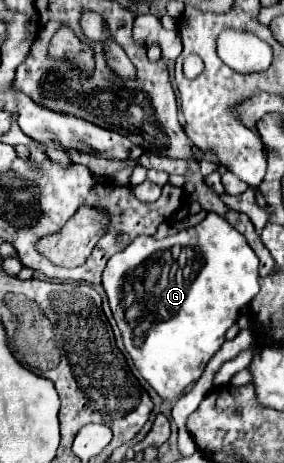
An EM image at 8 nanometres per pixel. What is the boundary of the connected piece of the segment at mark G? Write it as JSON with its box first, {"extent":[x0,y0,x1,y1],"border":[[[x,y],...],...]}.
{"extent":[103,212,259,398],"border":[[[209,212],[197,226],[181,230],[165,240],[139,236],[123,252],[111,256],[103,272],[103,288],[113,318],[123,334],[125,348],[139,374],[161,398],[177,398],[185,386],[197,382],[207,362],[225,342],[225,332],[237,322],[239,312],[259,292],[259,258],[225,218]]]}

